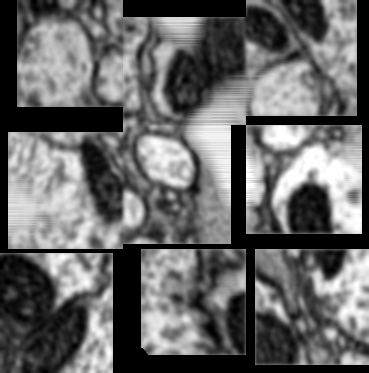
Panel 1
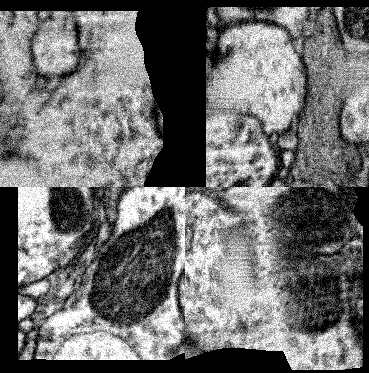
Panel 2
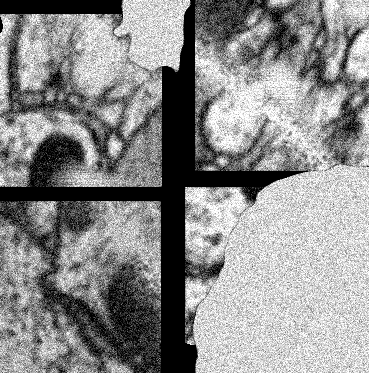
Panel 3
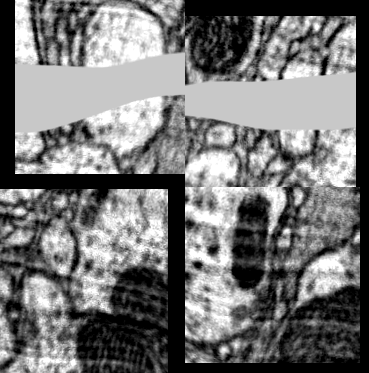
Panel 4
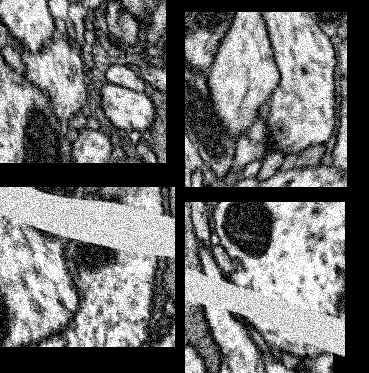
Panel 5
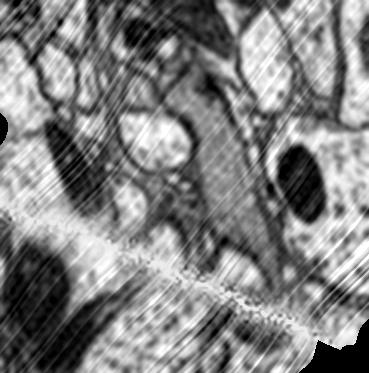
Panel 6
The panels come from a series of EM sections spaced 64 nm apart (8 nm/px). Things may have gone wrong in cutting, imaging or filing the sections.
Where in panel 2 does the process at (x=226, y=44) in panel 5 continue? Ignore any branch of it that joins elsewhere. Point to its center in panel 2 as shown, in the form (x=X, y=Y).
(x=258, y=67)

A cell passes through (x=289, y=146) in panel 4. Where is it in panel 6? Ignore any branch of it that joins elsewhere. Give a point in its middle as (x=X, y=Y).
(x=59, y=75)

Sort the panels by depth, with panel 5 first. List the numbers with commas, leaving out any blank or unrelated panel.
5, 3, 6, 1, 4, 2

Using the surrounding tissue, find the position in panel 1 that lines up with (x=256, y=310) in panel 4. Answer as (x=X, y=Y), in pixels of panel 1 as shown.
(x=319, y=307)

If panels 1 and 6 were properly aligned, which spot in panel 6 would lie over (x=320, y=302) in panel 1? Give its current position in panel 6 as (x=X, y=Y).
(x=303, y=263)

